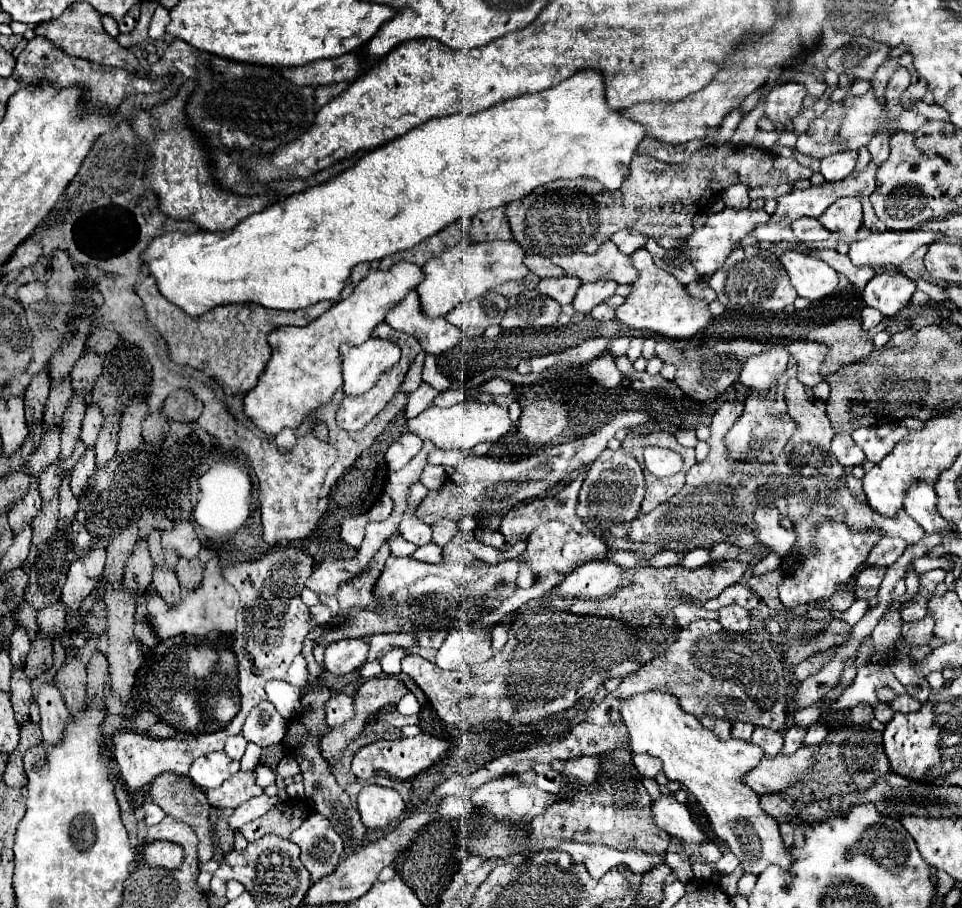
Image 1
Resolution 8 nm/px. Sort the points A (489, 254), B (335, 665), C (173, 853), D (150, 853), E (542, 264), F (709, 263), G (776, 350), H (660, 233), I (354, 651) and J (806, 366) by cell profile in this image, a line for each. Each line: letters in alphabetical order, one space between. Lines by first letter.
A
B I
C D
E
F
G
H
J

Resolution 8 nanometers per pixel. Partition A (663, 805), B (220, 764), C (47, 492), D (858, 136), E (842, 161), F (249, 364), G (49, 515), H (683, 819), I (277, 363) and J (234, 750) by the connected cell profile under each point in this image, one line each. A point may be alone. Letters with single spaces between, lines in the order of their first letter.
A H
B
C
D
E
F
G
I
J

